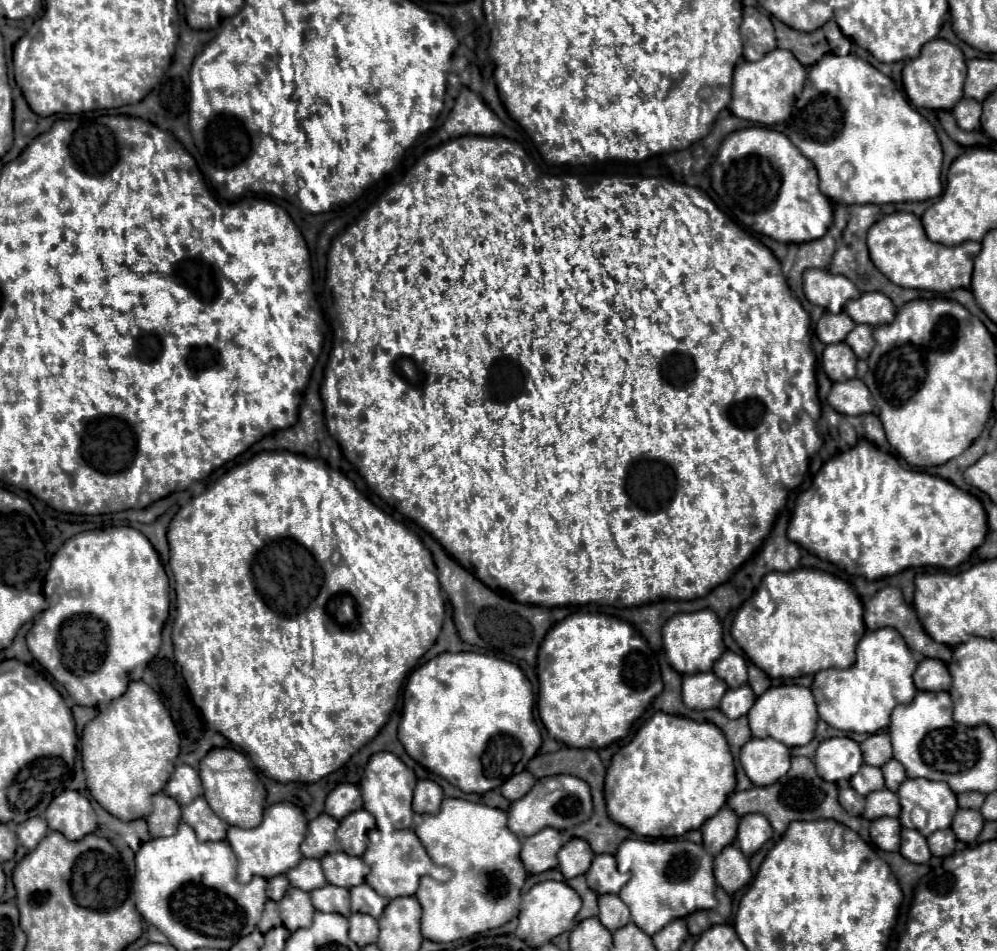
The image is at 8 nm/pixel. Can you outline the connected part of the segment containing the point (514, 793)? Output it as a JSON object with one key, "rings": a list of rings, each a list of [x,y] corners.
{"rings":[[[523,771],[519,775],[513,775],[507,783],[501,785],[501,795],[509,801],[517,801],[521,799],[525,793],[529,793],[529,789],[533,787],[535,777],[529,771]]]}

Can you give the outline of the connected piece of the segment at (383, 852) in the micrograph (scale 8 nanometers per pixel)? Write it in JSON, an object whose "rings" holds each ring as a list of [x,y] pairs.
{"rings":[[[373,829],[369,833],[369,847],[363,855],[363,861],[369,865],[371,873],[367,875],[367,883],[383,897],[395,899],[401,895],[415,895],[419,887],[419,879],[423,875],[431,875],[439,881],[445,881],[441,867],[437,867],[429,855],[425,855],[425,849],[421,847],[421,841],[411,829],[403,831],[391,831],[391,833],[381,833],[379,829]]]}

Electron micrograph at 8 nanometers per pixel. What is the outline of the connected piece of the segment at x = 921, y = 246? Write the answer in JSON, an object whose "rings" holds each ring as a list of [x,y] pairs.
{"rings":[[[893,213],[893,215],[885,215],[883,219],[879,219],[867,233],[867,247],[869,247],[869,255],[873,265],[895,285],[899,287],[907,287],[907,289],[923,289],[923,291],[953,291],[953,289],[969,289],[971,285],[971,273],[973,273],[973,257],[981,251],[981,245],[975,241],[967,241],[961,243],[957,247],[947,247],[941,243],[933,243],[927,239],[923,225],[919,221],[919,217],[915,217],[913,213]]]}

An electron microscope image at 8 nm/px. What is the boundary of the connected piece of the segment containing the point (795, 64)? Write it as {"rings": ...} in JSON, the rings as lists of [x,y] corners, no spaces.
{"rings":[[[773,49],[769,55],[765,55],[761,61],[755,63],[741,61],[733,73],[733,99],[729,109],[735,117],[753,123],[761,125],[783,123],[791,115],[797,95],[803,91],[805,77],[807,73],[803,65],[793,57],[791,51],[785,49]]]}

